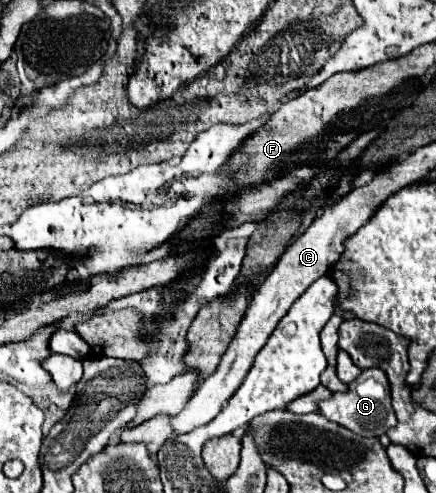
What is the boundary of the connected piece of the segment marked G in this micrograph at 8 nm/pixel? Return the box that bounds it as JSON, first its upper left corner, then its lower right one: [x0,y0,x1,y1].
[317,367,397,437]

